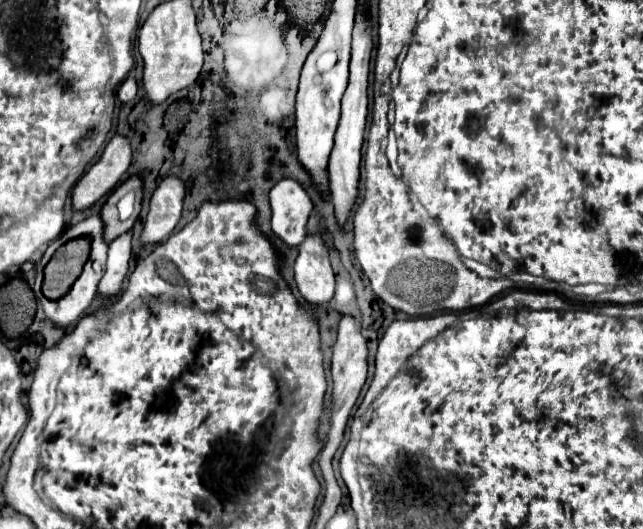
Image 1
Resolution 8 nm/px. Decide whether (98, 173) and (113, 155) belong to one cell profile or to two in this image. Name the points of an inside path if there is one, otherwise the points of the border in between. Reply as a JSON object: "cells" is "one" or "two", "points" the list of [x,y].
{"cells":"one","points":[[113,169]]}

